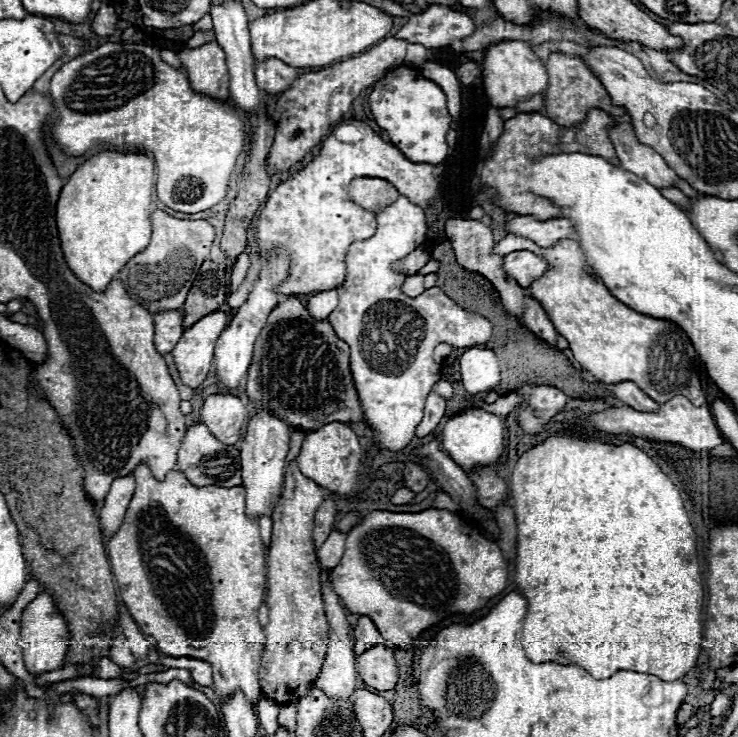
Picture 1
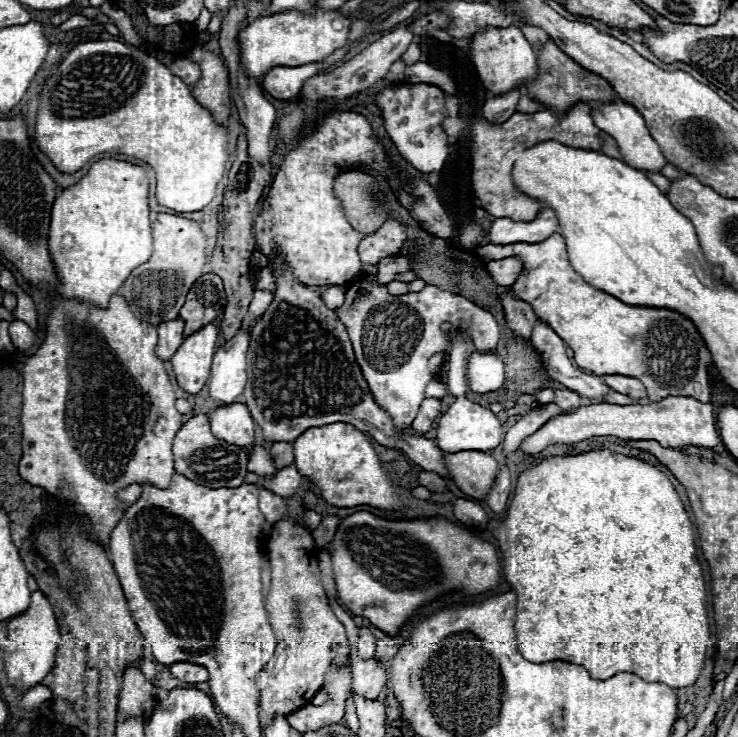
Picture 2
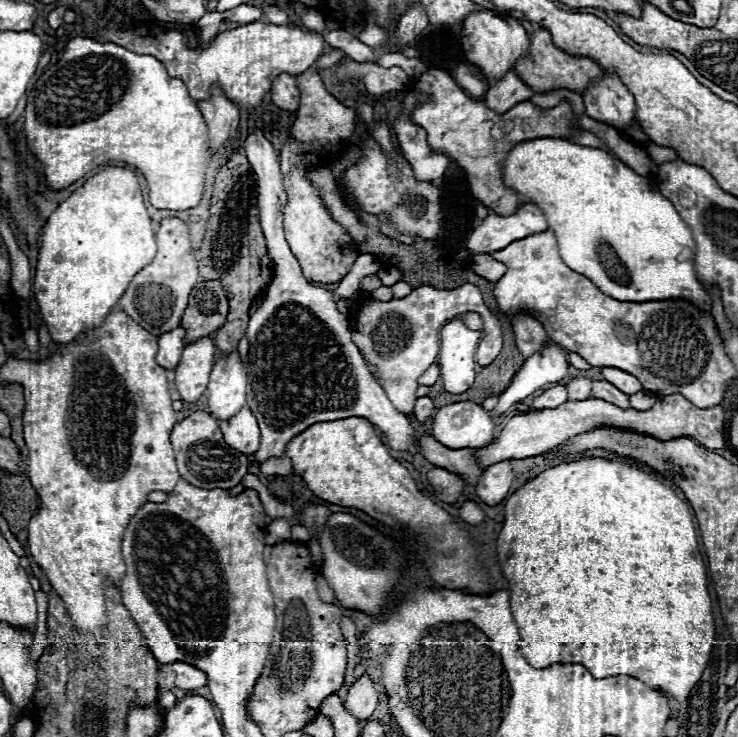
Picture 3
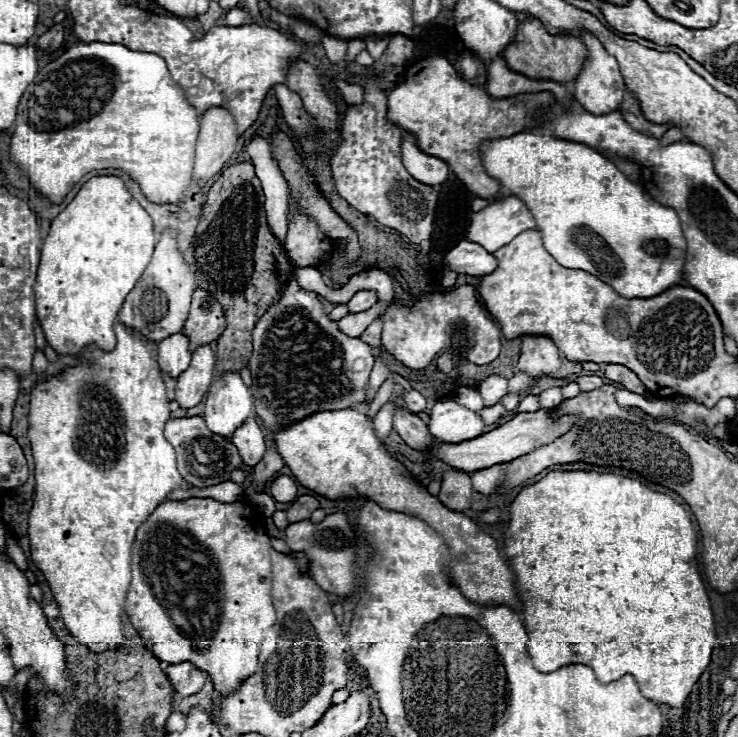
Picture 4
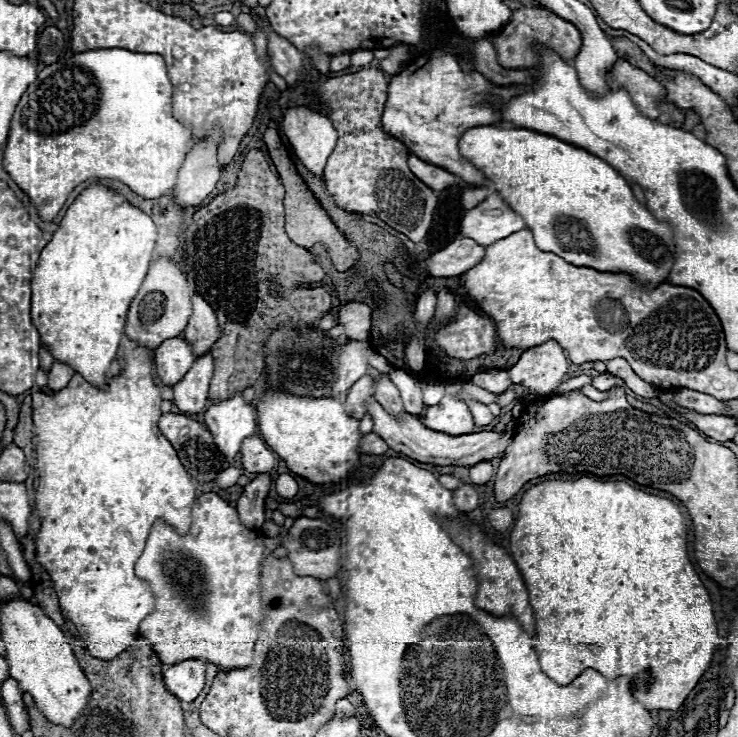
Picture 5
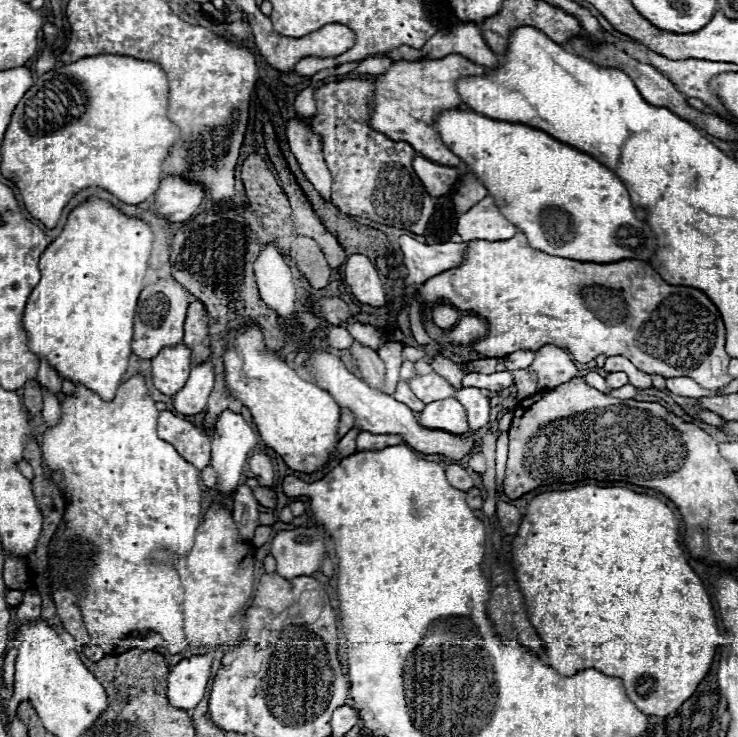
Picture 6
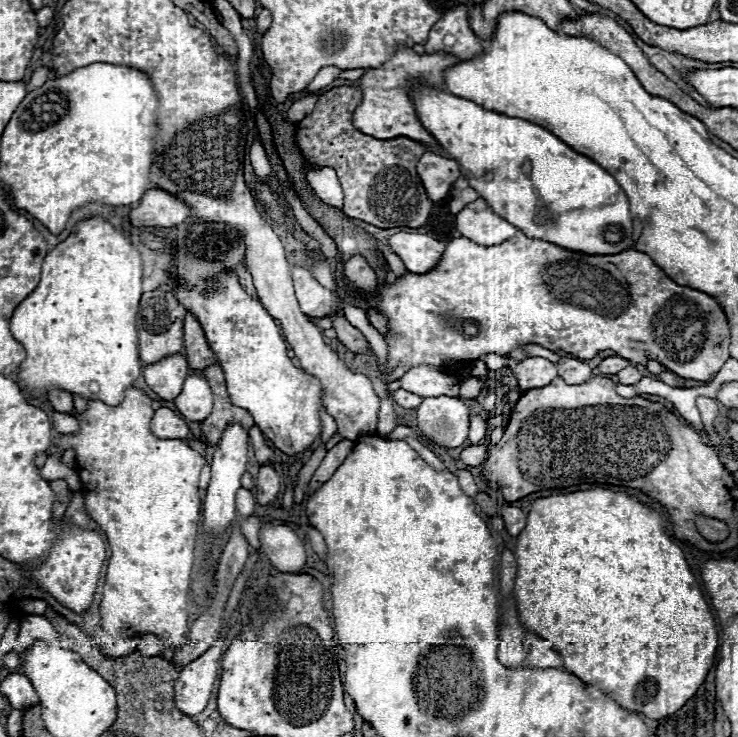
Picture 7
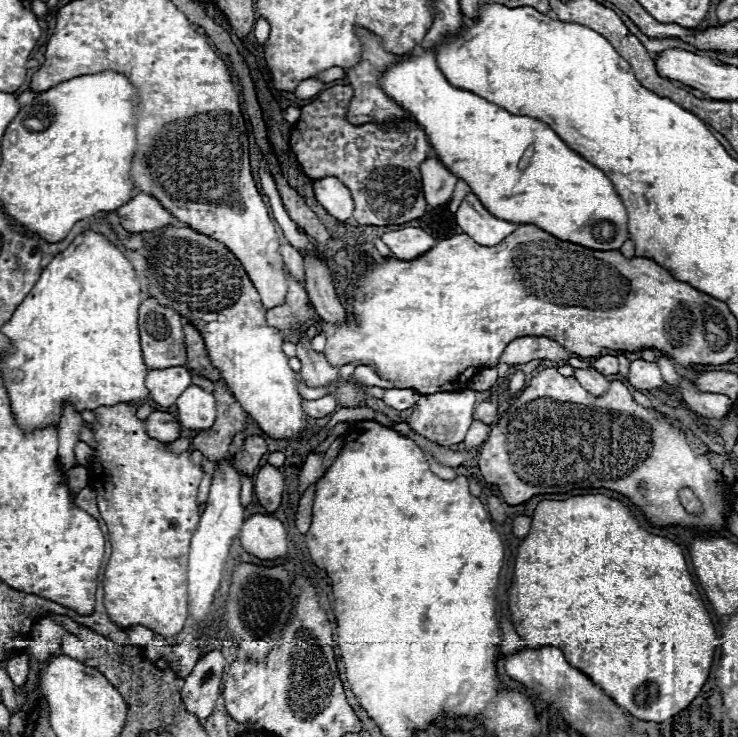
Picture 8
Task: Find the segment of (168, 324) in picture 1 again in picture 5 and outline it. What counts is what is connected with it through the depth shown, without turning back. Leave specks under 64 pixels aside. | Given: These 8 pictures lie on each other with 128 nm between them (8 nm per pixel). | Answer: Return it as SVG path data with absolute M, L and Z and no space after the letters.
M182 338L164 340L164 344L154 350L156 372L164 386L178 384L186 376L194 360L196 358L192 356L192 346Z

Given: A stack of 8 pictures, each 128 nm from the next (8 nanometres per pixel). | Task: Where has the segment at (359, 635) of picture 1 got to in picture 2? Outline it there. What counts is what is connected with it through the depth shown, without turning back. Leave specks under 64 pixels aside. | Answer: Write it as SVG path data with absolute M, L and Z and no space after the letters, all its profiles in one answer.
M366 622L366 624L364 624L364 628L360 630L360 640L358 640L358 644L356 644L358 656L360 656L362 660L370 660L370 658L374 656L374 652L376 652L374 638L372 638L372 634L366 630L366 626L368 626L368 622Z

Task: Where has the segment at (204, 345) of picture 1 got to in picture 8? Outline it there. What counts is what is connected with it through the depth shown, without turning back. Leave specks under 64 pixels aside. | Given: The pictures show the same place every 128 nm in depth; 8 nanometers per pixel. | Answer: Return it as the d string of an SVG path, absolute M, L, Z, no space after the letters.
M188 386L176 400L178 422L188 430L208 430L216 420L214 394L204 392L200 386Z

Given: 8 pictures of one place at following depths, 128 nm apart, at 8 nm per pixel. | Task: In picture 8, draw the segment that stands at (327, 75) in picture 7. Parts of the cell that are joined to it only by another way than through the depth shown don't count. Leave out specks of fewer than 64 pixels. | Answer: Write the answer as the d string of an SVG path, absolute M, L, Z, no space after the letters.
M308 78L308 80L302 80L302 82L298 84L298 88L296 88L294 94L296 94L300 100L306 100L306 98L316 96L322 88L324 88L324 82L314 80L314 78Z

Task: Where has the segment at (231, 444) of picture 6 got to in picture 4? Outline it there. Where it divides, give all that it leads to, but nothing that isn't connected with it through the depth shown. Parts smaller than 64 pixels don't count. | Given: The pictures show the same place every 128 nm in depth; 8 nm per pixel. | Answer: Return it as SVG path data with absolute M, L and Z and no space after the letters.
M238 374L218 378L206 398L204 420L208 428L230 440L250 416L254 416L254 400L242 378Z

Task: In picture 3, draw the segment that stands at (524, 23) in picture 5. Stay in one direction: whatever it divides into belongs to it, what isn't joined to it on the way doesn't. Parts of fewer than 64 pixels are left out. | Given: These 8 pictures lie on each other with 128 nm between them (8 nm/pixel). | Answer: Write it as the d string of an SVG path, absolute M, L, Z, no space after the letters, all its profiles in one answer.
M540 28L530 36L530 50L524 58L520 58L514 64L516 74L524 80L524 84L528 84L532 90L536 92L548 92L548 90L556 90L556 88L570 88L576 92L584 92L584 88L602 76L602 68L592 60L592 58L584 58L584 56L572 56L560 48L556 48L552 44L550 32Z

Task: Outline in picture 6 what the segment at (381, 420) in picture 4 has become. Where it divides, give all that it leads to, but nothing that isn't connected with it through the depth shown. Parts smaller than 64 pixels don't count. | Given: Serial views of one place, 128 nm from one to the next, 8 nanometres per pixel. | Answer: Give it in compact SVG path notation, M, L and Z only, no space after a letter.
M360 432L358 434L358 452L362 450L380 450L386 446L396 446L400 442L398 436L388 436L388 434L370 434L370 432Z

